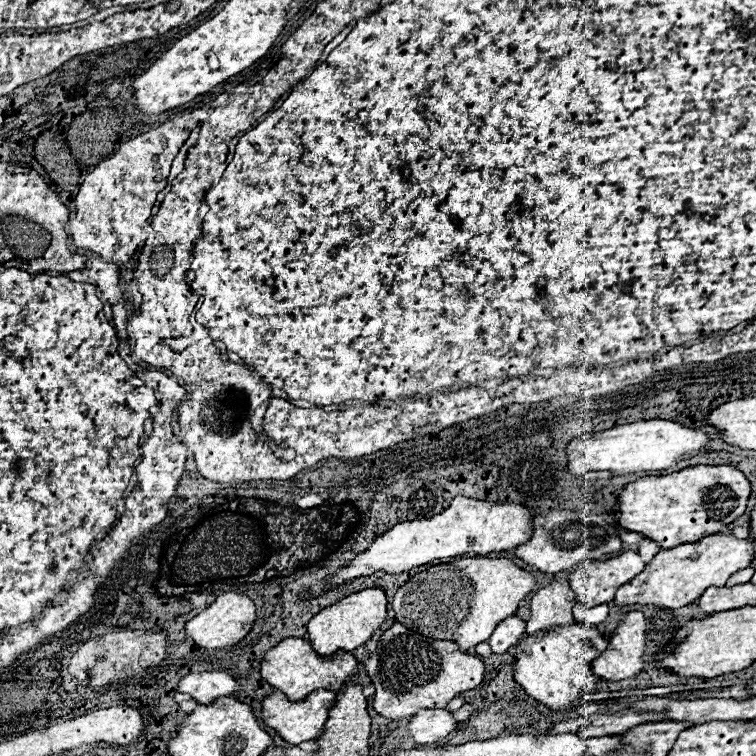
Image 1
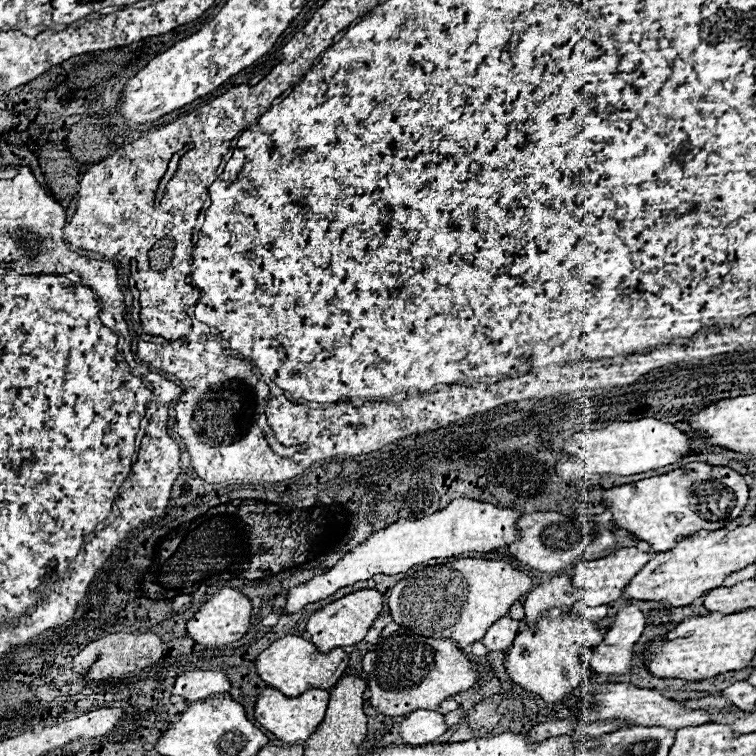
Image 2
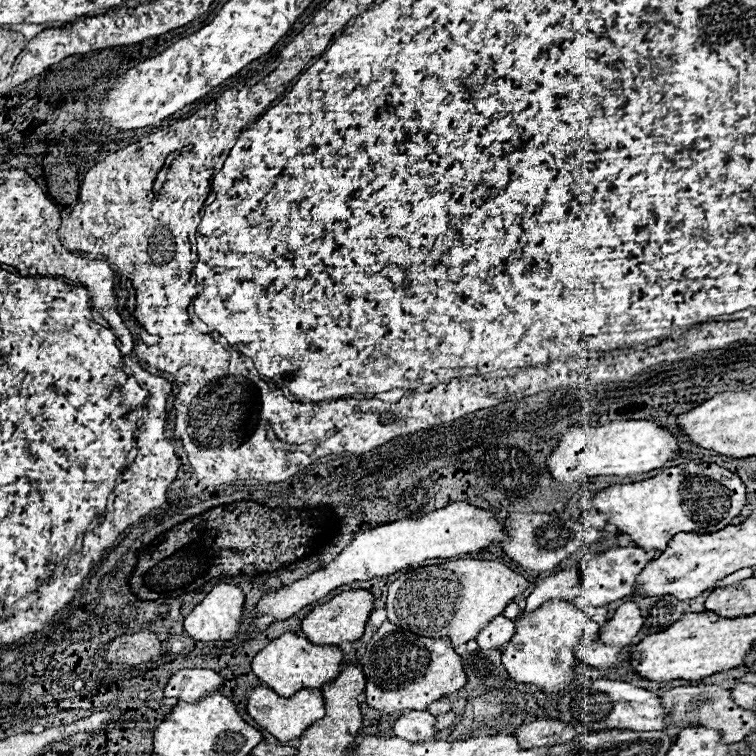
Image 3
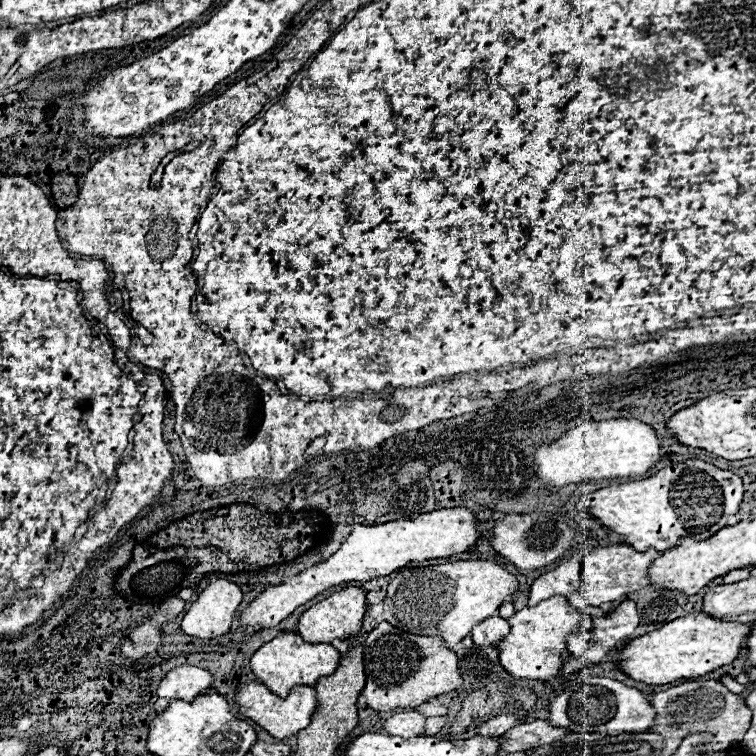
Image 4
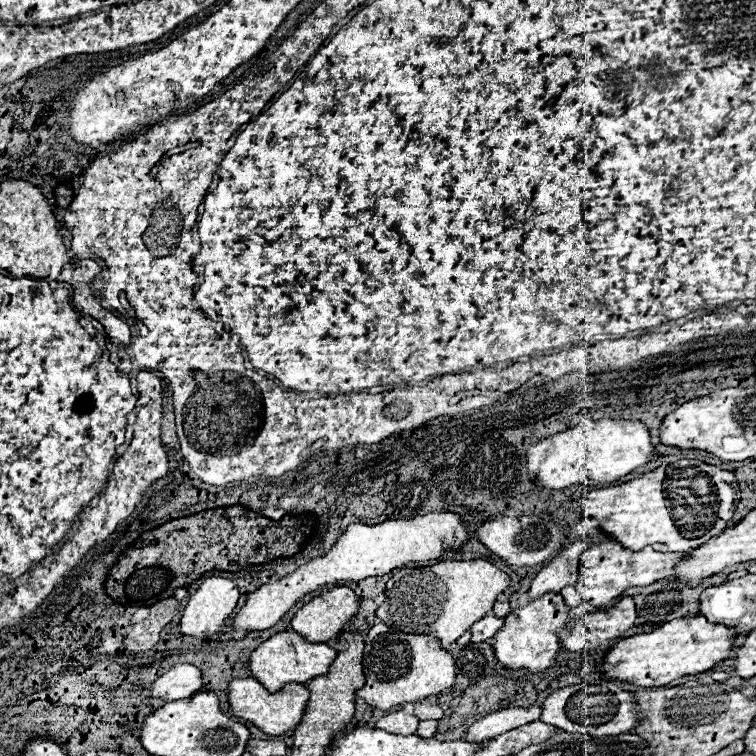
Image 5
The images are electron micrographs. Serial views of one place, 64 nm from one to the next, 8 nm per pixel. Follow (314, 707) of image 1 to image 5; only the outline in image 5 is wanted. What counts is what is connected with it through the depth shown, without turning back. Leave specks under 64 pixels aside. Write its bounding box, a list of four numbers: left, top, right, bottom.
[228,678,308,736]

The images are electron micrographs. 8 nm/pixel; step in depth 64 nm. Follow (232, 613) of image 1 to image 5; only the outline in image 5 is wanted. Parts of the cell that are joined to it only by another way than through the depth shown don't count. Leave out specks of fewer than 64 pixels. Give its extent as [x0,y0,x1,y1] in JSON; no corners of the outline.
[180,576,240,638]

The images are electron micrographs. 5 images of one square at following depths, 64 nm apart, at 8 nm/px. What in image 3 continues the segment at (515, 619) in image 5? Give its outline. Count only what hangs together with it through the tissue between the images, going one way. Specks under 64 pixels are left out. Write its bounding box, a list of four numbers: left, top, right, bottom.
[502,598,588,694]

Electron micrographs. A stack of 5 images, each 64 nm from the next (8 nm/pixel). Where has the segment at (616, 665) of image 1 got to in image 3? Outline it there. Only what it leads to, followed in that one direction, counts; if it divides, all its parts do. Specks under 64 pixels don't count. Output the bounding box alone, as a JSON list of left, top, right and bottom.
[576,602,642,668]

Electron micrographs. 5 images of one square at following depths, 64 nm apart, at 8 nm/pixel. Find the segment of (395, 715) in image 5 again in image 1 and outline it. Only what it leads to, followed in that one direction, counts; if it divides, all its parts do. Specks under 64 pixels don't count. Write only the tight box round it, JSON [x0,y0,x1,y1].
[408,710,456,744]

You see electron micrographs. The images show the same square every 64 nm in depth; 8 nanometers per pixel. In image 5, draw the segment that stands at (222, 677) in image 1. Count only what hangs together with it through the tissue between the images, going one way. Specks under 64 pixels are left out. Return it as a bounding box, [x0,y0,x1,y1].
[150,664,204,702]

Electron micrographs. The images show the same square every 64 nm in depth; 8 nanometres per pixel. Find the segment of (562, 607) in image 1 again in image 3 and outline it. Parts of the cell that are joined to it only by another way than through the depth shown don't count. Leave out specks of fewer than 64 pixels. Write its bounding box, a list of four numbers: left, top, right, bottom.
[526,564,580,612]

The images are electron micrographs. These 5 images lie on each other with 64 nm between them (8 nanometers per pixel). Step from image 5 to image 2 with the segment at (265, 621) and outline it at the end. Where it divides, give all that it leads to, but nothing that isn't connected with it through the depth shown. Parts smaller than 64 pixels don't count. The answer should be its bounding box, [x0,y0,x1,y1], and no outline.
[280,498,520,614]

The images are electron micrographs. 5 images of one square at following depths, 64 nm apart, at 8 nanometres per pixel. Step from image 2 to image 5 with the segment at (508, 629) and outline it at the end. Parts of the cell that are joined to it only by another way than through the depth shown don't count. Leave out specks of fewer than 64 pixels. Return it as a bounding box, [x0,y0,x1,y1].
[470,616,504,642]

